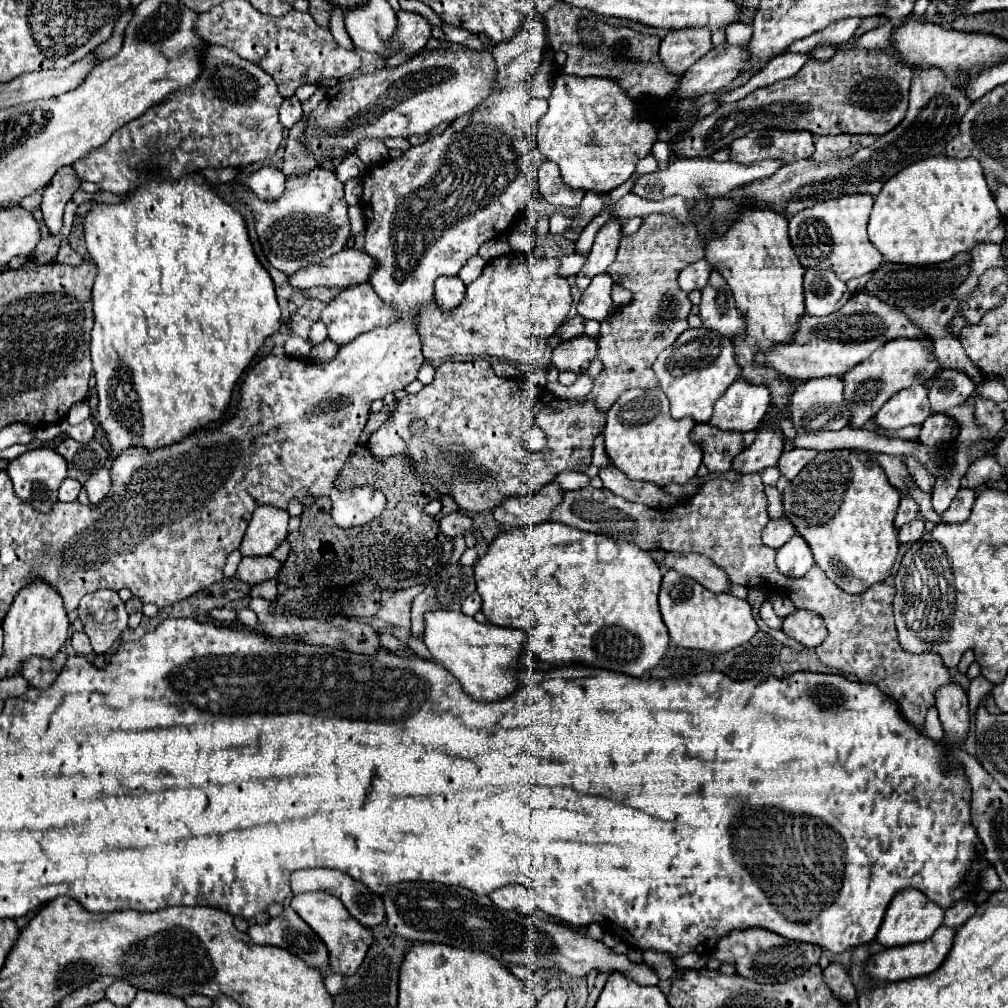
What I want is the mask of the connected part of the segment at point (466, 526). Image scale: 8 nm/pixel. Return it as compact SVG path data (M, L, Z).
M451 512L439 520L439 526L445 536L453 538L453 536L467 534L473 528L473 520L465 512Z

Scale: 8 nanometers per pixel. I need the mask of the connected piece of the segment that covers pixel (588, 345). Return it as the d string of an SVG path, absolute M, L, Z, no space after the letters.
M581 334L571 340L563 340L555 350L553 350L553 364L563 372L571 370L579 374L589 366L589 362L597 356L597 340Z

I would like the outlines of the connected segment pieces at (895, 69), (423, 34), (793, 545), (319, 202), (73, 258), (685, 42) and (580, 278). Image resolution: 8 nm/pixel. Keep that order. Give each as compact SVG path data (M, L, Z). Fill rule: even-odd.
M841 50L829 62L809 60L795 76L787 80L773 82L765 88L757 88L749 96L733 104L721 104L713 114L693 122L687 132L673 144L673 152L683 158L709 158L713 152L727 148L739 136L745 136L751 130L765 130L765 128L779 128L779 130L807 130L811 134L887 134L893 130L907 112L909 104L909 84L911 84L913 70L907 66L899 56L887 50Z
M399 10L397 18L399 18L397 46L401 46L401 52L413 54L425 48L427 40L431 38L431 24L427 22L427 18L407 10Z
M799 534L777 550L777 568L787 578L803 578L813 564L809 546L805 546L805 540Z
M315 166L307 174L287 178L285 192L277 200L261 200L245 186L239 186L235 196L253 212L255 230L265 258L273 268L285 274L301 270L301 266L321 262L345 248L351 232L347 202L343 198L343 184L333 170Z
M65 244L65 246L61 246L59 248L59 254L57 254L57 262L61 262L61 264L69 264L69 266L77 266L77 264L81 264L81 254L77 254L69 244Z
M685 28L685 30L669 30L661 42L659 56L663 64L681 74L693 62L703 58L711 50L711 32L705 28Z
M609 218L597 232L591 254L587 256L583 268L579 270L575 284L579 290L585 290L591 282L593 276L597 274L605 274L605 270L609 268L609 264L613 262L613 258L617 256L619 250L619 238L621 238L621 220L617 218Z

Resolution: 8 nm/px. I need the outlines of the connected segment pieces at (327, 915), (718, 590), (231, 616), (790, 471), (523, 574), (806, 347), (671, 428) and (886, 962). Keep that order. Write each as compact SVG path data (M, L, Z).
M305 892L305 894L297 894L291 900L293 910L313 928L313 932L325 942L327 950L329 950L329 968L335 974L343 974L343 976L351 976L357 972L357 968L361 966L371 942L373 942L373 934L369 928L361 926L349 912L347 908L341 904L339 898L327 894L327 892Z
M671 552L665 558L665 566L701 582L701 586L713 590L715 594L727 594L731 590L731 580L725 574L725 570L715 566L707 556L699 556L693 552L691 554Z
M215 608L209 612L209 616L217 622L235 622L237 620L237 612L235 610L227 610L227 608Z
M799 448L787 450L787 452L781 454L781 458L777 462L777 468L779 468L781 476L785 476L787 480L791 480L791 478L795 478L803 470L803 466L811 458L815 458L815 454L817 454L815 450L799 450Z
M543 522L543 524L533 524L533 526L511 528L507 532L501 532L489 544L487 552L477 560L477 564L475 564L475 582L477 582L477 592L483 598L481 612L487 616L487 620L495 626L527 630L529 632L527 648L529 648L529 652L537 654L543 662L561 664L561 666L585 664L585 666L593 666L593 668L621 672L621 674L627 674L627 676L641 676L643 672L649 672L661 660L661 656L667 650L669 632L667 632L667 626L663 624L663 618L659 614L659 604L657 604L659 586L661 586L661 570L659 570L657 562L651 558L649 552L643 552L641 548L637 548L631 542L605 538L605 536L599 536L599 534L593 534L593 532L583 532L579 528L569 528L569 526L563 526L563 524L557 524L557 522Z
M857 292L841 310L837 310L837 314L829 314L825 318L803 316L793 344L775 346L767 354L757 354L757 362L767 364L769 368L797 382L811 380L817 376L839 376L841 378L849 368L869 358L873 350L877 350L885 342L899 338L899 336L907 336L907 338L923 336L923 342L931 346L931 340L903 312L887 306L885 302L881 302L879 298L871 294Z
M659 386L651 388L651 390L627 390L625 394L621 394L621 398L617 398L617 402L611 406L611 410L607 412L607 424L605 424L605 448L607 448L607 456L611 458L613 466L619 468L621 472L625 472L629 478L633 480L649 480L649 482L657 482L659 486L667 486L673 482L689 482L695 474L697 468L703 460L703 446L701 442L691 440L691 432L693 426L697 422L693 418L673 418L669 412L669 400L665 396L665 392L659 390Z
M939 926L937 932L929 938L929 940L923 940L923 942L913 942L913 944L907 944L907 946L899 946L899 948L889 948L889 950L883 950L881 954L877 954L869 966L867 966L867 972L875 978L881 978L881 980L889 980L889 982L895 982L895 980L907 980L907 978L917 978L917 976L927 976L931 974L933 970L937 970L941 966L941 962L947 958L949 950L951 950L951 944L953 944L953 938L955 938L955 928L949 928L949 926Z

